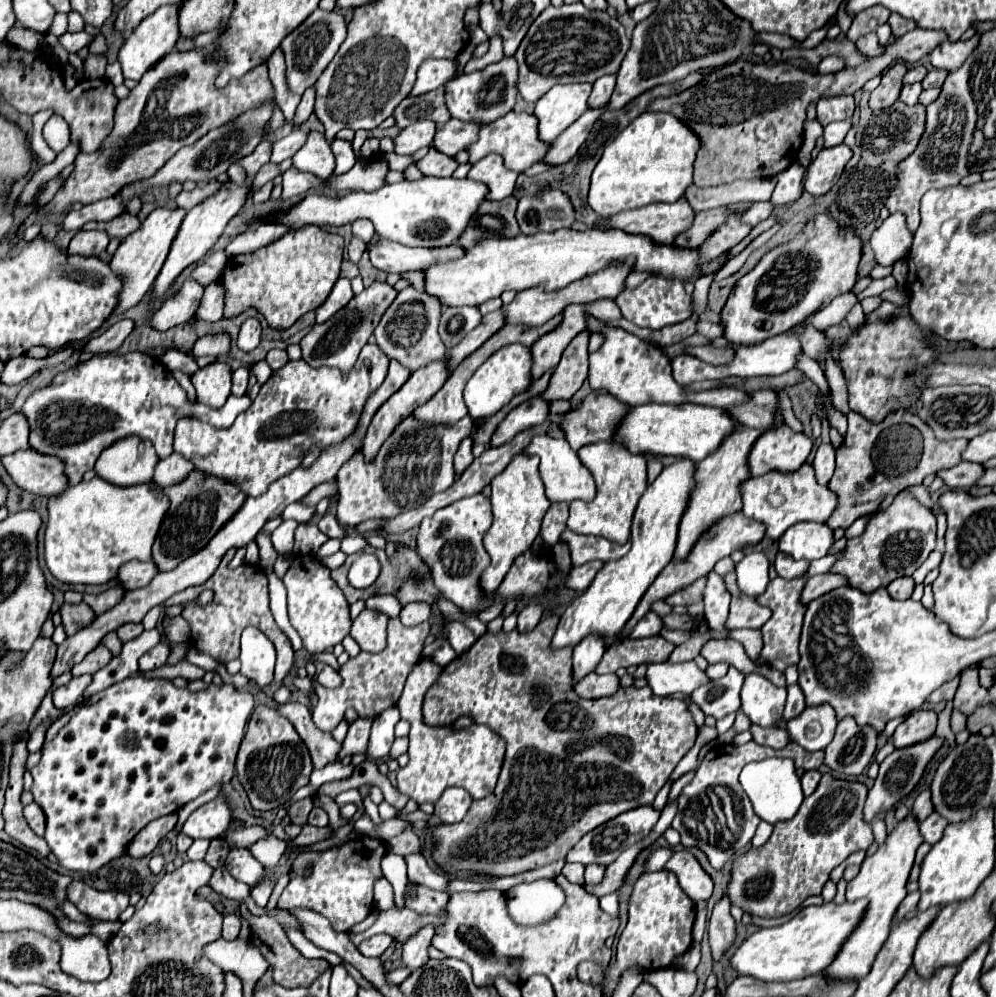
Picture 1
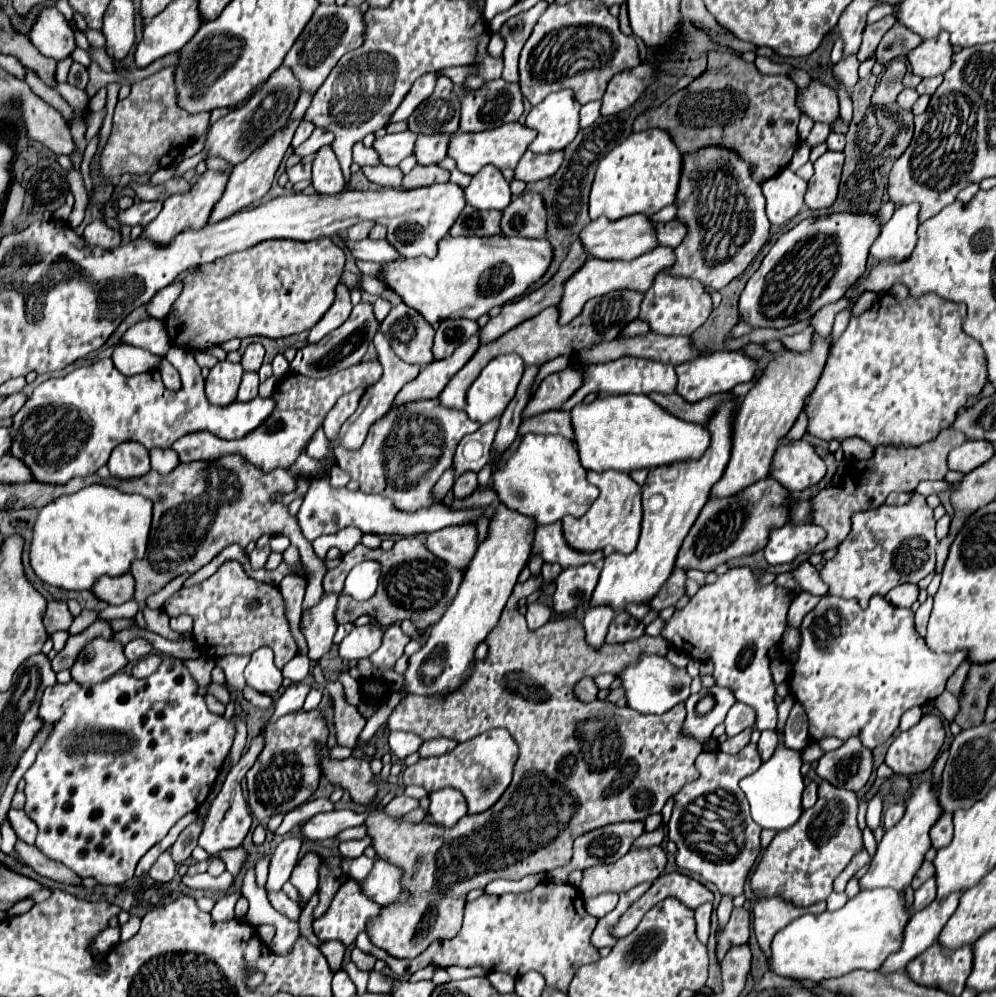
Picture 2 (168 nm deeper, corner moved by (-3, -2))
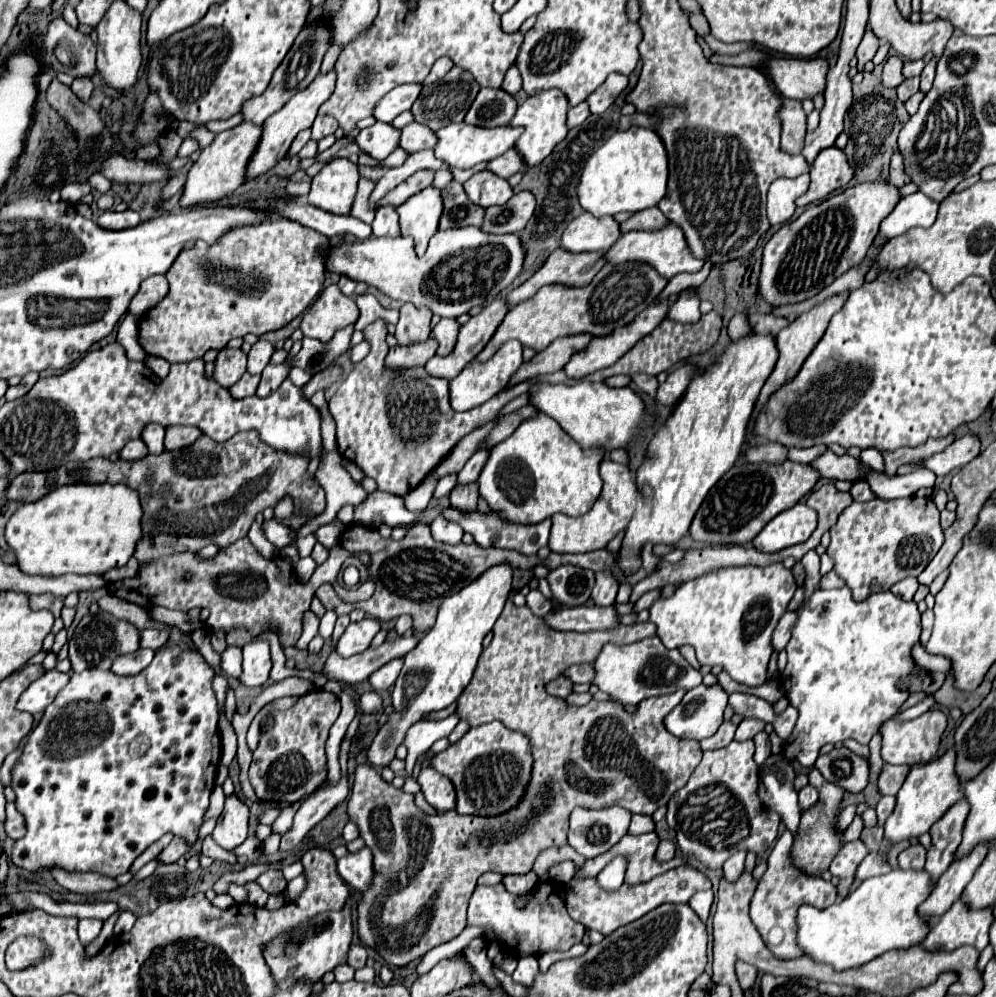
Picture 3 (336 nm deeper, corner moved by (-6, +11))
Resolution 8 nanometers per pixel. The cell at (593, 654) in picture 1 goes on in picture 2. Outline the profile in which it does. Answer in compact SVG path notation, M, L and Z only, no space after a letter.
M605 606L587 610L585 620L583 620L583 628L585 628L585 640L591 648L599 650L605 644L605 632L607 632L613 616L615 616L615 612Z

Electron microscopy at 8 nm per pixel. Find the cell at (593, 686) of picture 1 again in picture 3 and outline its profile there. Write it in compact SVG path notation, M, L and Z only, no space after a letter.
M560 675L560 677L552 679L552 683L548 683L546 691L548 691L550 695L556 695L556 697L562 697L562 699L564 699L564 697L568 697L568 695L572 693L572 681Z

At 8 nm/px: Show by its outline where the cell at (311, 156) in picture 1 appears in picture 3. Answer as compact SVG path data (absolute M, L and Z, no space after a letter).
M348 159L330 161L314 179L308 203L334 215L350 215L358 189L358 167Z

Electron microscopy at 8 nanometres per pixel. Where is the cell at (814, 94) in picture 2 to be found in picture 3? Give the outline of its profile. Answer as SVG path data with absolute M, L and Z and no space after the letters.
M772 57L758 67L766 69L766 75L772 79L778 93L788 99L812 99L826 87L828 63L824 59Z

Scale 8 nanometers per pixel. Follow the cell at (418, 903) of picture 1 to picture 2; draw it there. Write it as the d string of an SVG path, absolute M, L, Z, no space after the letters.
M375 860L371 874L359 884L363 892L381 906L405 904L405 900L409 900L409 890L403 888L401 884L403 874L405 872L401 872L395 864L389 864L385 860Z

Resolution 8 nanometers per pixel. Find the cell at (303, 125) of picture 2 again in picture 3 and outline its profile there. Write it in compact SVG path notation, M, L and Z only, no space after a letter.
M308 129L302 131L302 133L298 133L298 137L292 141L292 145L290 145L288 153L286 153L286 159L292 159L294 155L298 155L298 151L308 143L308 139L310 139L310 131Z

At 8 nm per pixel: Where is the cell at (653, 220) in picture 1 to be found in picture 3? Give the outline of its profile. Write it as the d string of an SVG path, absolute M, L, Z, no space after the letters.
M582 213L580 217L572 219L572 223L568 223L560 239L560 249L570 253L606 251L618 241L618 237L620 237L620 229L612 217L600 219Z

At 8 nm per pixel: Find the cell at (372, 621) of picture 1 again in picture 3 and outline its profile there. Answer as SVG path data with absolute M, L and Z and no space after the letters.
M366 617L358 623L350 623L346 627L346 631L342 633L342 637L338 639L336 651L342 657L352 657L352 655L364 653L370 647L370 643L378 631L380 631L380 623L372 617Z

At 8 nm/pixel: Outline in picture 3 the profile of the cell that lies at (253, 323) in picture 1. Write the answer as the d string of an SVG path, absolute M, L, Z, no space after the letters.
M260 339L256 345L252 345L252 349L248 353L248 373L252 373L252 375L262 373L264 367L268 365L272 353L274 353L272 343L268 343L264 339Z

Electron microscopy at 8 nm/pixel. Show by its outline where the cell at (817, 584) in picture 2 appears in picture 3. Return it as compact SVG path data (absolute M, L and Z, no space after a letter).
M830 571L828 575L824 575L822 581L820 581L820 587L822 589L840 589L842 585L844 585L844 581L834 571Z

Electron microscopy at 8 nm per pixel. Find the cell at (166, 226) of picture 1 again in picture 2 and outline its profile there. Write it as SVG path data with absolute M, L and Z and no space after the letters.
M207 170L197 184L193 184L191 192L187 194L177 194L177 196L169 196L165 202L163 202L163 210L159 212L157 218L153 218L147 226L143 226L143 234L141 238L143 240L151 240L155 242L157 246L167 246L177 234L185 232L185 230L197 230L197 228L203 228L207 224L207 218L209 218L209 212L213 208L213 204L219 200L223 188L225 188L225 182L227 182L227 174L223 172L213 172L213 170Z

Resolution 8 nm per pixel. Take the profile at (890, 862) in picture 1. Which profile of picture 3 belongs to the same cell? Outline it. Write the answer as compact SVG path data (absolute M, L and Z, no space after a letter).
M950 747L942 757L932 759L924 765L914 765L896 795L896 807L892 815L886 819L884 835L890 843L908 841L910 837L918 837L926 833L956 801L960 801L964 793L960 791L960 779L956 775L956 751Z

